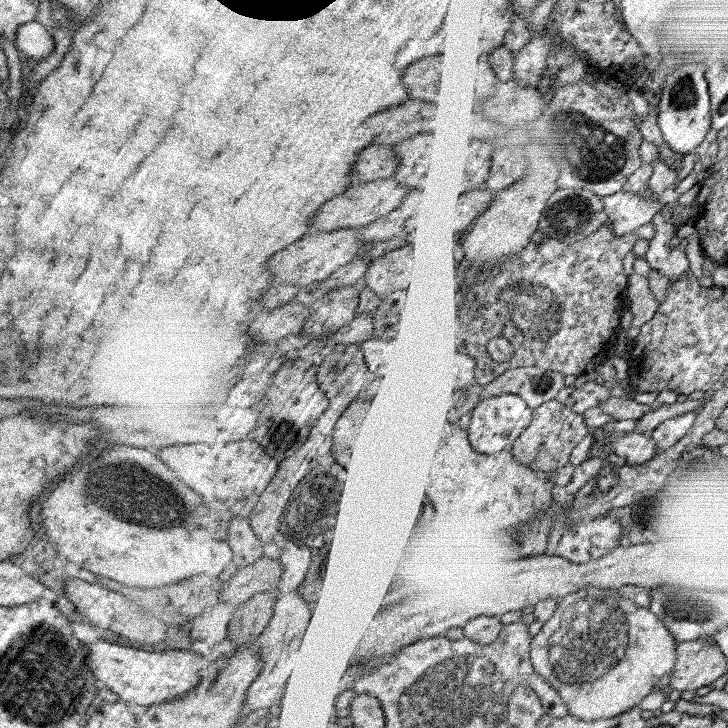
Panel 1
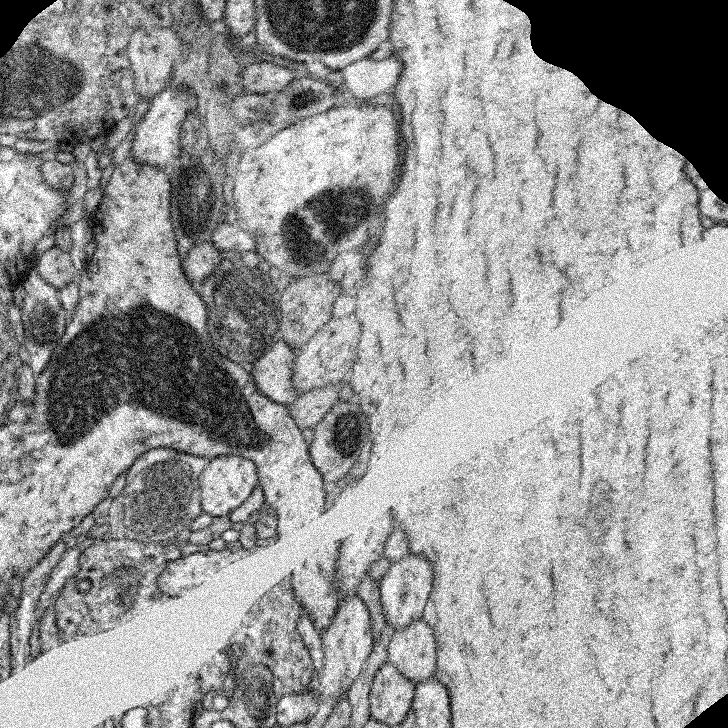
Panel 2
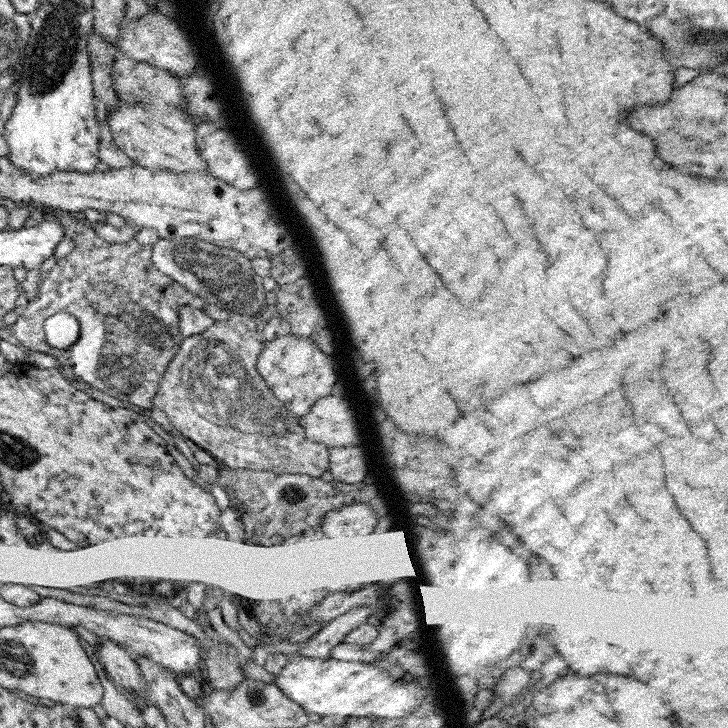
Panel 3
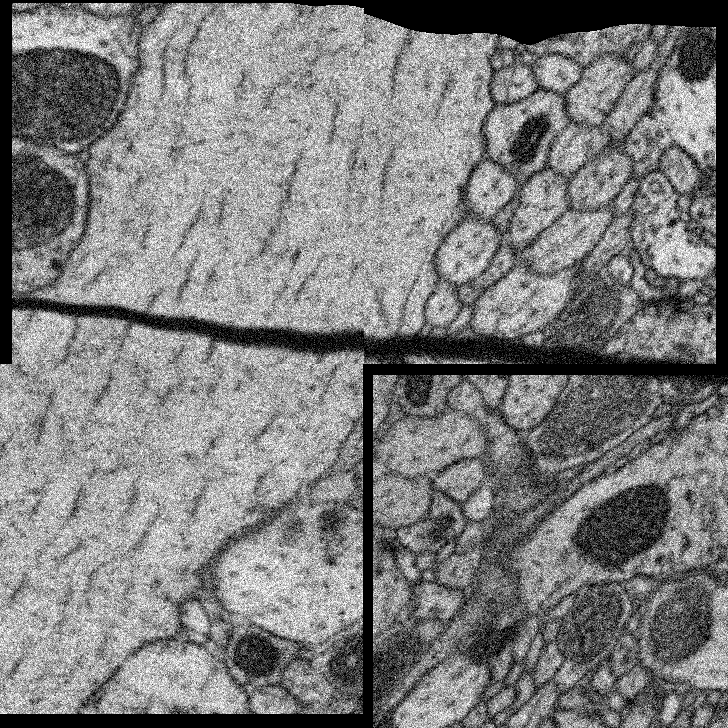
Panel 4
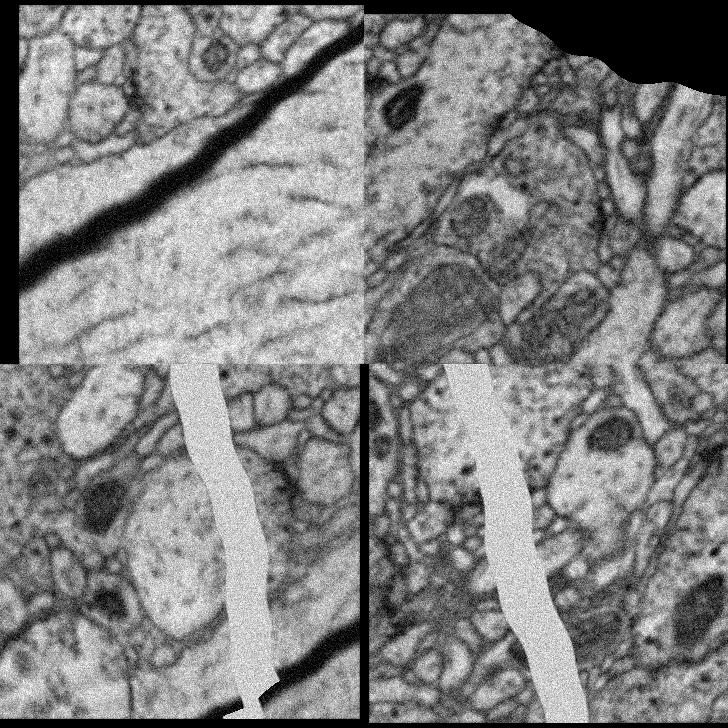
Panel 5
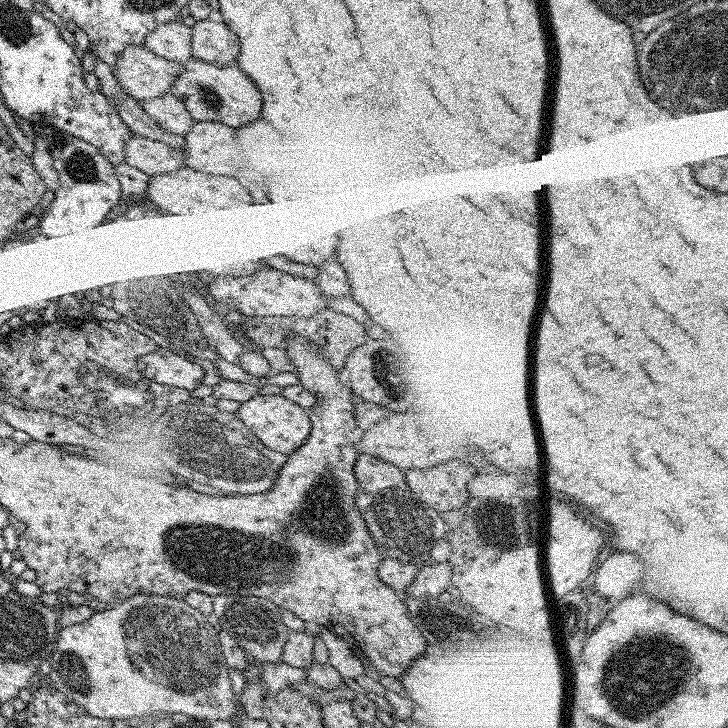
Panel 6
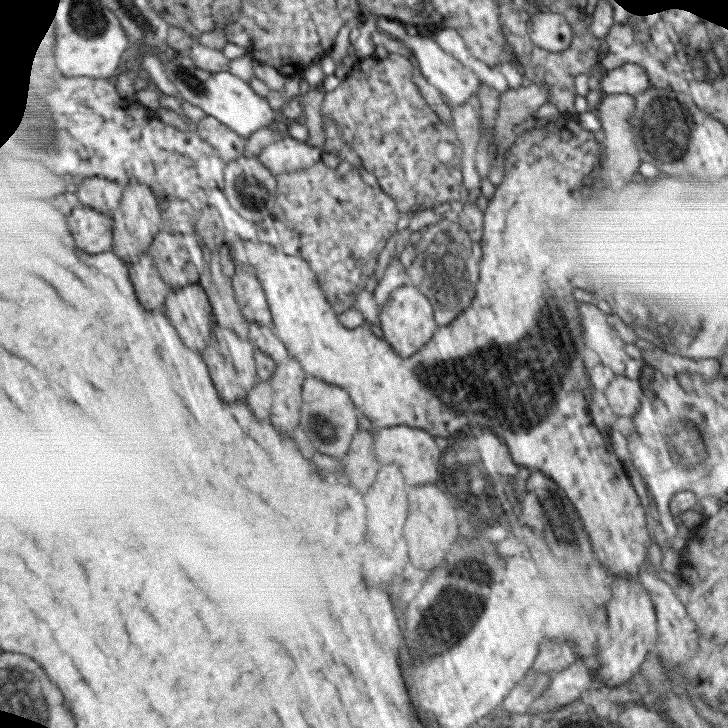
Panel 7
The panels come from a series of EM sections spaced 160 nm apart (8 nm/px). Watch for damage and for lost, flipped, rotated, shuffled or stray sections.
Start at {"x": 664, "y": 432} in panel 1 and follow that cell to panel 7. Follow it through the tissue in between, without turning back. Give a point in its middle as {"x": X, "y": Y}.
{"x": 442, "y": 69}

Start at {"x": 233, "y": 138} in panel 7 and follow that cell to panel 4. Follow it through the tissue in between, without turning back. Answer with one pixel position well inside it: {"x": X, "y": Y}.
{"x": 687, "y": 112}

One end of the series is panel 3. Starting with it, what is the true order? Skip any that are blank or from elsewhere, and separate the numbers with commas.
3, 5, 4, 6, 2, 7, 1

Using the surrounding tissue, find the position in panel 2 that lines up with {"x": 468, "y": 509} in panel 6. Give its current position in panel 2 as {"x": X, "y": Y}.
{"x": 296, "y": 277}

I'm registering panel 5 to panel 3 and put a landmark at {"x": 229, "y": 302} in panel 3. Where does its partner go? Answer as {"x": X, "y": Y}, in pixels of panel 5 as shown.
{"x": 528, "y": 333}

